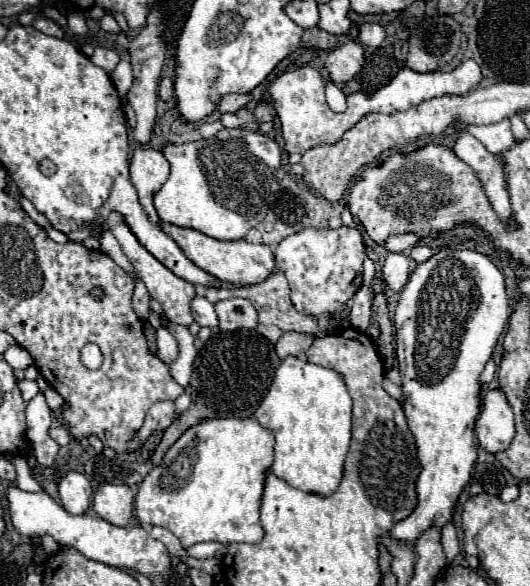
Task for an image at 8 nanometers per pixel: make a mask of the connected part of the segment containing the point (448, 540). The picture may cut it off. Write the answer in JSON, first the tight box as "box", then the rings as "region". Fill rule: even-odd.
{"box":[442,521,460,565],"region":[[[448,521],[444,527],[442,527],[442,547],[444,547],[444,553],[446,553],[446,563],[450,565],[452,559],[458,555],[460,551],[460,543],[458,543],[458,537],[456,537],[456,527],[454,527],[454,521]]]}

